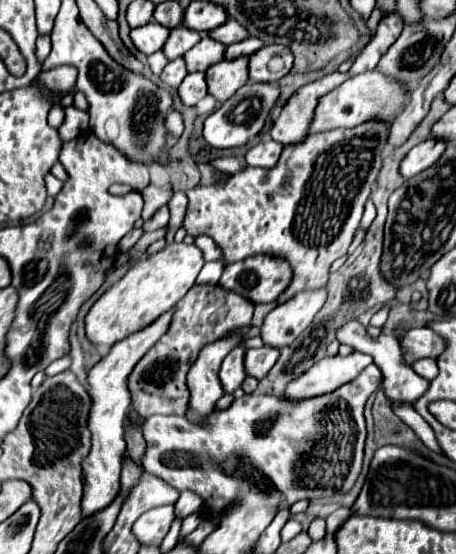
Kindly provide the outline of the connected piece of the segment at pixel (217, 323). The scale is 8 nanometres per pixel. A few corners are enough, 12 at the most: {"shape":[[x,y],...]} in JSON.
{"shape":[[193,286],[129,374],[131,406],[183,416],[201,348],[251,326],[255,304]]}

